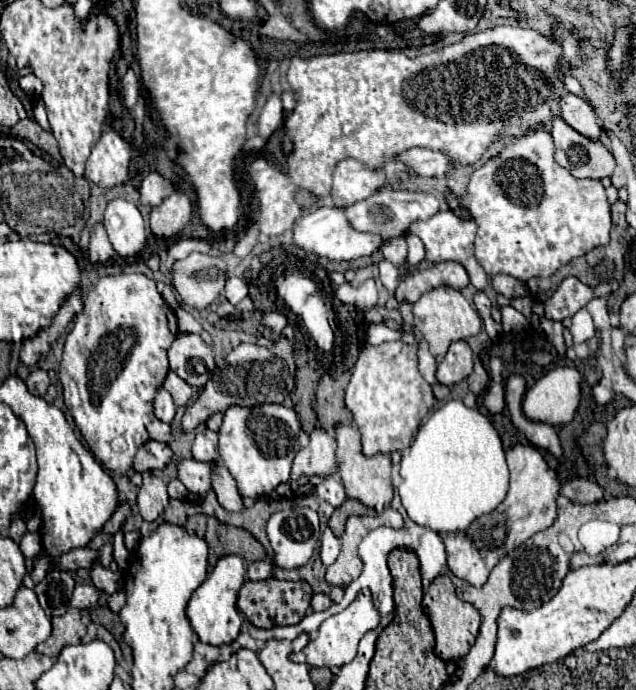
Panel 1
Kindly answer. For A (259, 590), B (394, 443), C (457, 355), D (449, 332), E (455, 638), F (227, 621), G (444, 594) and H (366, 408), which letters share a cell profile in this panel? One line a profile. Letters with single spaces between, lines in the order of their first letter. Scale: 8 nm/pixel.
A
B H
C
D
E G
F

